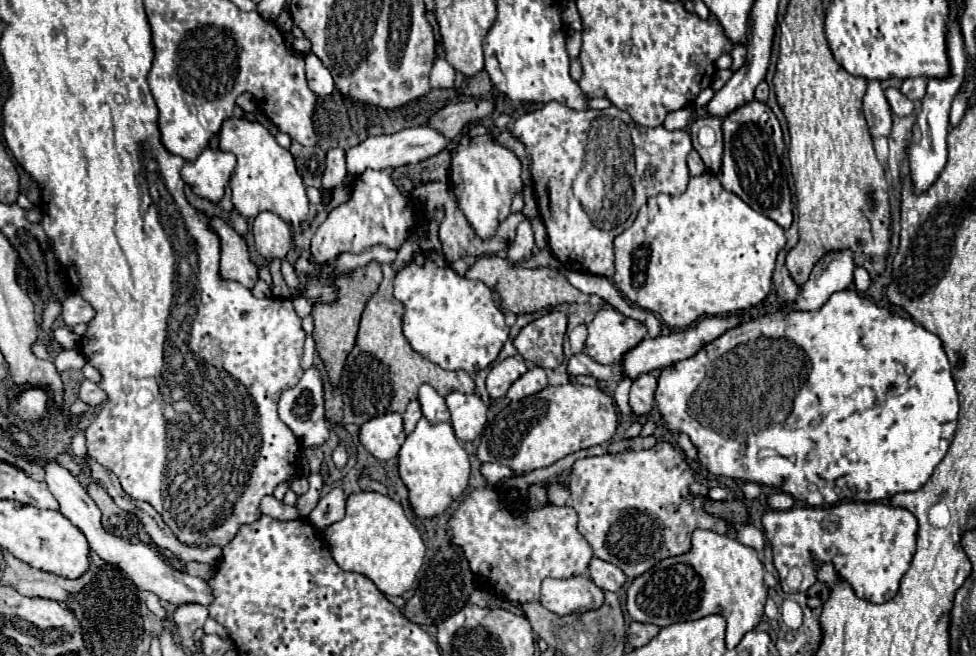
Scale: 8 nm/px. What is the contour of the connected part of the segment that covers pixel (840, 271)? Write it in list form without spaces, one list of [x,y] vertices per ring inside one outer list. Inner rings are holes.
[[[848,251],[826,253],[814,267],[808,283],[800,285],[802,293],[796,297],[796,301],[790,303],[790,307],[794,311],[820,309],[832,293],[844,291],[852,285],[854,267],[856,265],[852,261],[852,253]]]

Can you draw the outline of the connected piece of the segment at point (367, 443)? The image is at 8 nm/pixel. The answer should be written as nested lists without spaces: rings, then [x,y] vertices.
[[[386,413],[382,417],[374,417],[360,427],[362,445],[378,459],[396,457],[404,439],[406,431],[400,413]]]

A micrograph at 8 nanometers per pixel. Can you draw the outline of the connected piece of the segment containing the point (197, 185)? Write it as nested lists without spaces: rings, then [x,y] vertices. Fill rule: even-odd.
[[[206,147],[194,161],[186,161],[182,167],[182,179],[196,195],[218,203],[234,167],[236,157],[232,153]]]

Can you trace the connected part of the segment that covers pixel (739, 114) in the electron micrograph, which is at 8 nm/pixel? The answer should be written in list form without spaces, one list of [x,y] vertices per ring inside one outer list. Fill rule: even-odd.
[[[748,101],[722,119],[724,159],[718,179],[722,187],[738,195],[754,211],[774,219],[782,229],[792,223],[792,197],[788,189],[788,157],[784,155],[782,129],[766,103]]]

